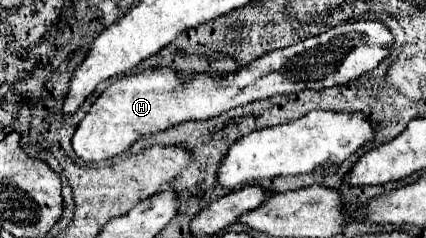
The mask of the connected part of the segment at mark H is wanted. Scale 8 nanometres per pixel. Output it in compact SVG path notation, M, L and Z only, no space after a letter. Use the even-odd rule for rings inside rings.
M360 20L330 28L328 32L306 38L294 46L272 50L226 78L196 74L188 82L182 82L172 68L150 68L142 74L112 82L94 100L90 112L78 124L72 146L84 162L100 162L126 152L142 136L150 136L186 120L214 118L230 108L276 94L292 94L306 88L324 90L346 84L378 68L378 64L390 56L392 46L392 32L382 20Z

